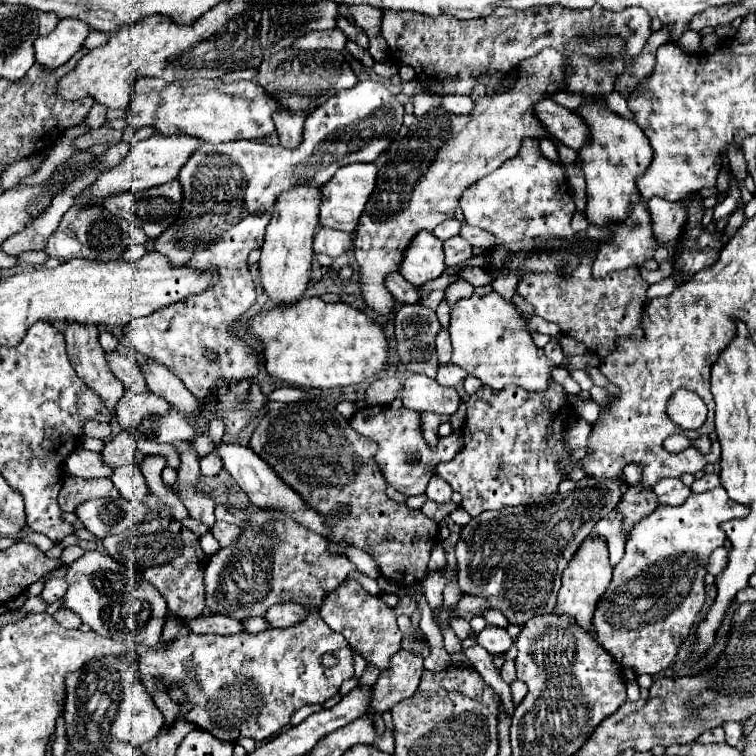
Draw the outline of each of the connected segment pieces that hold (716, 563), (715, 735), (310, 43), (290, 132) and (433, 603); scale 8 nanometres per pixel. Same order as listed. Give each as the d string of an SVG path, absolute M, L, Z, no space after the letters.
M721 547L721 549L717 549L715 553L713 553L713 557L709 559L709 567L707 567L707 571L711 573L711 575L719 575L719 573L723 573L725 571L725 567L727 567L727 549L725 547Z
M717 727L717 729L709 729L705 731L701 737L697 737L699 743L725 743L725 733L723 733L723 727Z
M339 29L331 31L311 31L305 33L295 41L295 47L299 49L331 49L331 51L341 51L347 45L347 37Z
M275 113L273 121L277 125L277 135L281 139L281 145L285 149L295 149L303 141L303 123L305 115L303 113Z
M435 571L435 573L427 573L425 581L421 581L423 589L425 589L425 597L427 597L427 603L429 607L433 609L433 615L439 613L441 609L441 593L443 593L443 585L445 585L445 577L441 571Z

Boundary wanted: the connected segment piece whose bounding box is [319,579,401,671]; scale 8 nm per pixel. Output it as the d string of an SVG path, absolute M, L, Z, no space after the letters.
M345 579L337 589L329 591L321 605L323 621L337 633L341 633L349 647L359 653L367 663L375 665L379 671L387 671L393 653L401 649L401 631L397 627L397 615L387 607L381 597L369 595L355 579Z

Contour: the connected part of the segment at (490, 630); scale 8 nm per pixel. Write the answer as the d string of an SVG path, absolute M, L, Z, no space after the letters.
M487 625L479 635L477 635L477 643L481 647L485 647L489 653L505 653L511 645L513 639L509 637L507 629L501 629L497 625Z

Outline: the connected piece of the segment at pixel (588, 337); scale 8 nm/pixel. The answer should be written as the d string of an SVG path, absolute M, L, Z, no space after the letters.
M585 255L585 261L581 261L573 279L565 281L557 273L527 273L517 285L517 295L521 295L529 305L533 305L535 315L559 325L559 329L567 337L585 343L591 353L605 357L605 353L613 349L615 337L641 337L639 317L645 305L647 287L649 283L641 279L637 267L623 269L621 273L609 273L609 277L593 281L589 277L589 259Z

